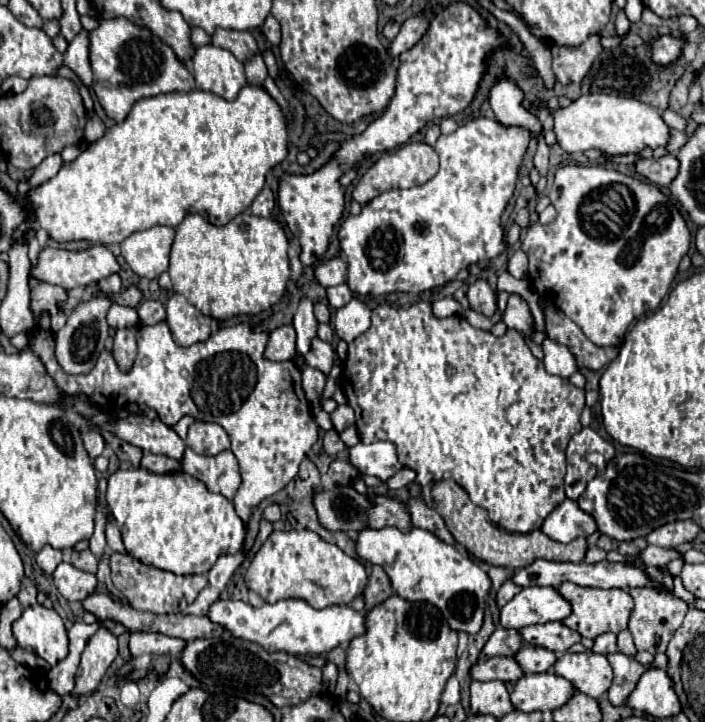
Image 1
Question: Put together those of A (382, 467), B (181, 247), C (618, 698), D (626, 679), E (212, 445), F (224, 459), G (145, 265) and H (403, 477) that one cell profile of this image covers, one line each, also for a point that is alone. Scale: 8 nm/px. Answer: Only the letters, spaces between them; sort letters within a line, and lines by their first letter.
A
B
C D
E
F
G
H

